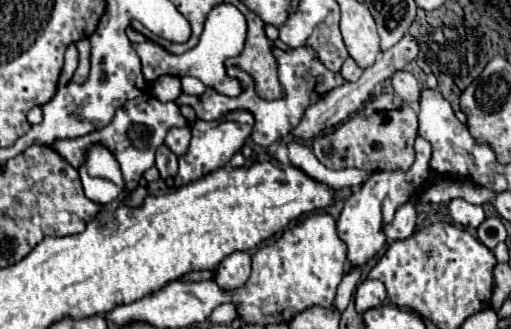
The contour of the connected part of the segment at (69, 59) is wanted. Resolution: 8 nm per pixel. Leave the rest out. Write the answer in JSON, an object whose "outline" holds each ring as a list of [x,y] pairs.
{"outline":[[[71,44],[65,52],[65,66],[63,66],[63,72],[59,76],[59,86],[65,86],[67,82],[71,82],[71,76],[75,74],[75,68],[77,68],[77,50]]]}

